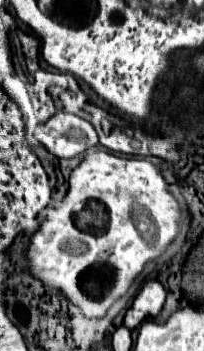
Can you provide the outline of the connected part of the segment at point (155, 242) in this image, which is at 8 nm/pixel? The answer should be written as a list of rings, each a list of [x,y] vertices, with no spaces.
[[[88,149],[88,153],[84,153],[84,159],[82,163],[72,171],[70,175],[70,187],[68,187],[68,195],[64,197],[64,201],[52,209],[46,219],[40,223],[40,229],[32,235],[32,241],[30,241],[30,247],[28,247],[28,265],[30,265],[30,271],[34,277],[38,277],[44,285],[48,287],[54,287],[54,289],[60,289],[74,305],[78,305],[84,315],[88,317],[102,317],[108,307],[128,291],[130,283],[136,279],[136,275],[144,269],[144,265],[152,259],[156,259],[172,241],[174,237],[178,235],[178,225],[180,225],[180,209],[178,209],[178,201],[168,193],[166,189],[166,183],[164,183],[164,177],[160,175],[158,167],[146,159],[126,159],[126,157],[118,157],[118,155],[112,155],[108,151],[102,151],[102,149]]]

